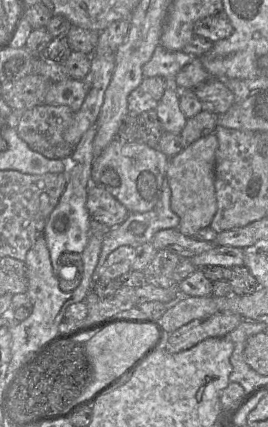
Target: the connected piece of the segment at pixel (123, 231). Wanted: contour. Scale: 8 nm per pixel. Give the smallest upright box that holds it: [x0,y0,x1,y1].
[92,177,179,284]

